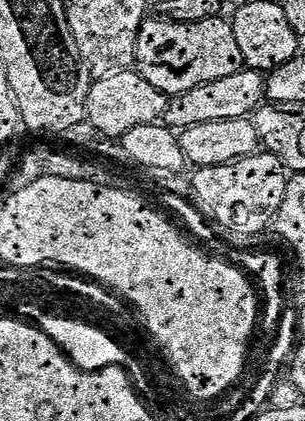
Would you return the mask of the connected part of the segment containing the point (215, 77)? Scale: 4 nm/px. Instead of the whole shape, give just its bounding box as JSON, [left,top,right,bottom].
[134,17,246,97]

